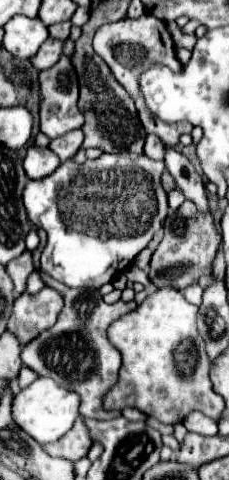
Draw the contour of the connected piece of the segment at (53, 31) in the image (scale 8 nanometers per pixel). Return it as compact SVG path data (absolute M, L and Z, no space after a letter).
M66 21L66 23L56 23L56 25L50 25L50 27L48 27L48 33L50 33L52 39L64 41L64 39L70 35L70 27L72 27L70 21Z

